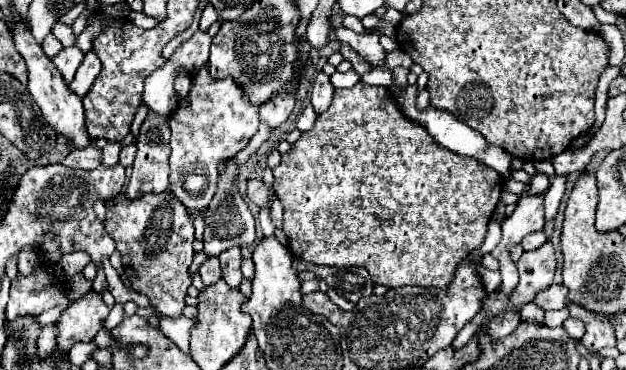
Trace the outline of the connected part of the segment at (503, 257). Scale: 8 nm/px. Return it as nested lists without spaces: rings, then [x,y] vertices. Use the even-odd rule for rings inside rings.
[[[523,195],[513,211],[511,217],[507,217],[501,223],[503,237],[499,245],[491,251],[491,255],[501,263],[501,277],[503,283],[515,283],[517,281],[517,269],[513,267],[509,255],[515,245],[521,243],[521,239],[533,231],[543,229],[543,197],[541,195]]]

